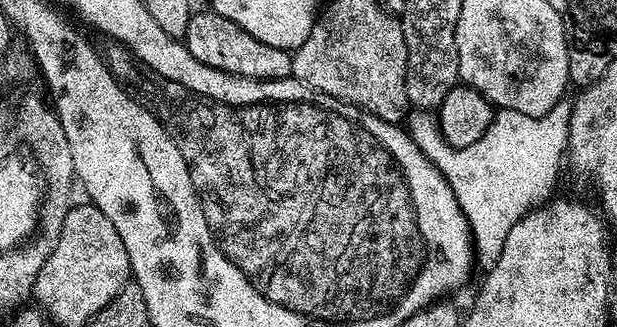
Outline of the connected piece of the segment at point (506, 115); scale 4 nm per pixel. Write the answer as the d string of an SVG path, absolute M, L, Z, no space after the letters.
M560 99L549 113L529 117L525 113L517 113L513 109L499 109L495 112L489 129L473 145L451 147L439 128L439 120L430 110L415 109L406 116L405 130L411 140L425 153L425 157L439 170L459 203L459 208L467 218L471 227L471 242L475 248L475 263L490 269L497 265L497 257L501 257L501 249L505 249L505 237L509 237L509 229L517 225L517 221L528 211L539 206L552 194L555 182L559 179L559 166L564 166L567 138L569 137L569 117L572 100Z

